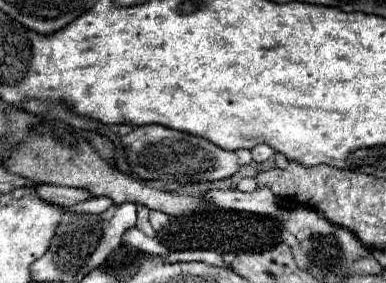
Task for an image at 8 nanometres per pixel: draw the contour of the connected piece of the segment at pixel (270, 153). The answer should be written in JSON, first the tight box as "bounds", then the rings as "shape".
{"bounds":[251,145,275,161],"shape":[[[257,145],[251,149],[251,155],[255,161],[267,161],[267,159],[275,157],[275,149],[269,145]]]}

